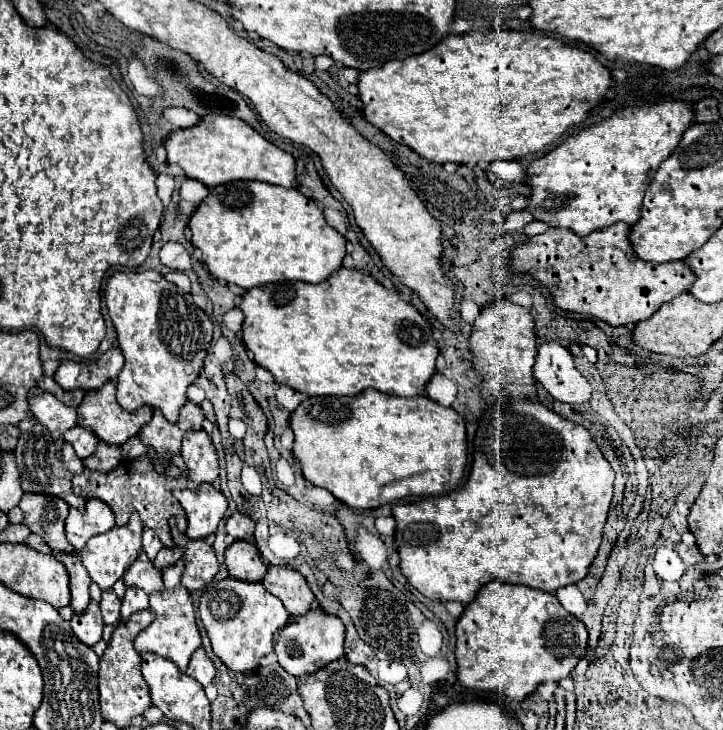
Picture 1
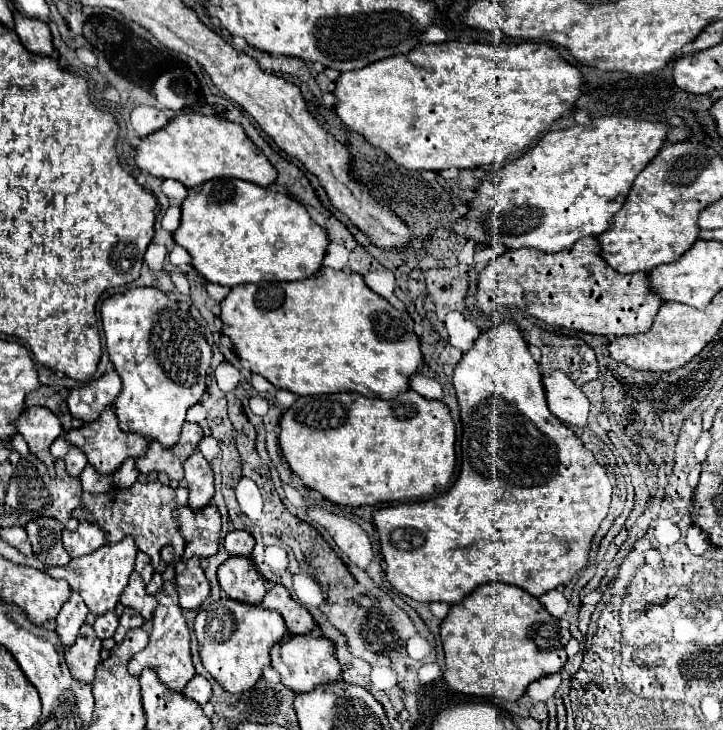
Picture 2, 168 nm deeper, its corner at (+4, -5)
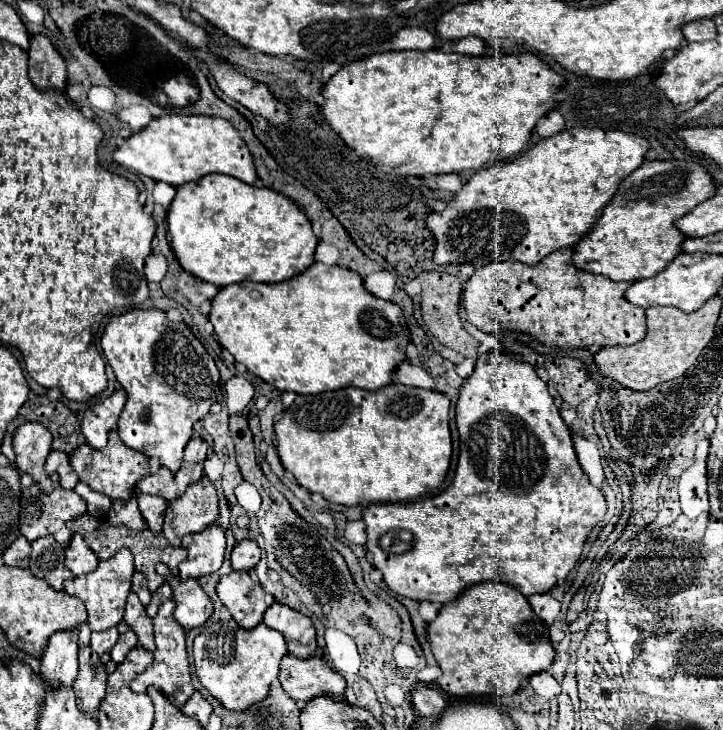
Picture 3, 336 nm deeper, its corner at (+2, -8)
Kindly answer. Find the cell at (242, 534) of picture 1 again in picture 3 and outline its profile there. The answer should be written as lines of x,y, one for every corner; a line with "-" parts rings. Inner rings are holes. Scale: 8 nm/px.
244,539
232,549
230,563
232,563
232,569
236,571
250,571
258,565
258,561
260,561
260,547
256,541

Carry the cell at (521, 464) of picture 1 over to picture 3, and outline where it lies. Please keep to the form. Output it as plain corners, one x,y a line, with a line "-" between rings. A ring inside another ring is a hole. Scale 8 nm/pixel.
488,353
478,357
474,373
464,381
460,387
460,397
456,403
456,427
460,433
460,457
458,467
454,473
452,483
438,495
408,503
386,503
386,505
368,505
362,511
362,521
366,523
366,551
372,555
372,565
384,573
386,585
408,599
416,601
434,601
434,603
448,603
456,599
466,587
480,583
480,581
502,581
512,587
516,587
524,597
530,597
534,593
546,593
550,591
558,579
564,579
576,561
580,559
582,547
590,535
590,531
596,527
598,521
606,515
606,499
604,495
590,483
588,475
580,469
580,463
576,459
574,447
572,447
572,433
570,427
560,417
554,399
548,393
548,385
536,375
536,369
530,363
512,359
506,353

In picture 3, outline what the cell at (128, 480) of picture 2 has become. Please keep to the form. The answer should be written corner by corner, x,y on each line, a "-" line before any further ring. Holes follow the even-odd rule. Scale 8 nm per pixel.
132,495
128,503
112,503
108,511
108,521
110,525
122,525
122,527
128,527
130,531
144,531
148,527
144,517
140,515
136,495

